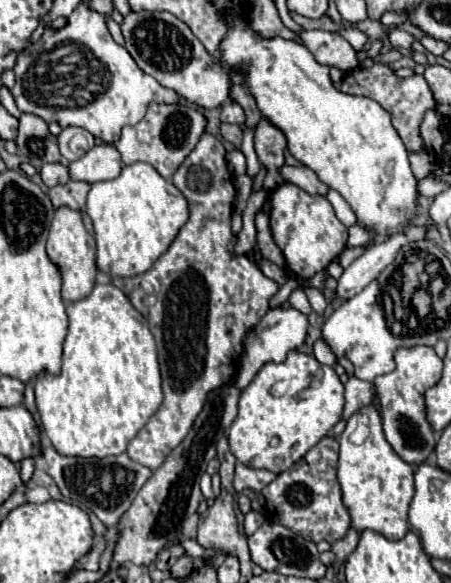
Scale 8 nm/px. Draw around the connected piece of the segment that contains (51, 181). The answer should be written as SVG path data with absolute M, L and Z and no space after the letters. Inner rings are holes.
M53 163L53 165L43 165L41 171L39 171L43 183L47 187L53 187L53 185L59 185L59 183L67 183L69 181L69 171L65 169L63 163Z

